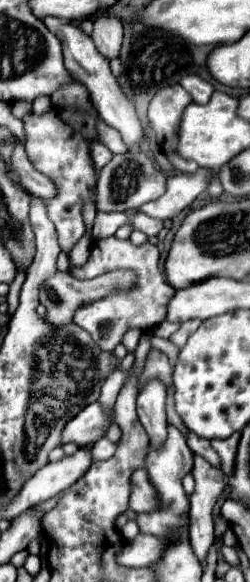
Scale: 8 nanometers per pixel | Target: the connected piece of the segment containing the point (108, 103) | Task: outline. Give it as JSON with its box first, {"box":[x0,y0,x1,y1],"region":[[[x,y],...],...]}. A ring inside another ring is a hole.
{"box":[43,17,143,147],"region":[[[45,17],[43,23],[47,25],[49,31],[53,31],[57,35],[57,39],[61,41],[63,45],[63,57],[65,57],[65,63],[69,67],[69,71],[75,75],[75,79],[79,79],[79,83],[83,83],[89,91],[89,99],[93,103],[93,107],[97,109],[99,117],[115,127],[121,135],[123,135],[123,141],[129,145],[129,147],[139,147],[141,139],[143,139],[143,131],[141,131],[141,123],[135,115],[135,109],[131,107],[131,103],[127,103],[127,99],[123,99],[123,93],[119,91],[119,85],[117,85],[117,79],[115,75],[111,73],[109,69],[109,59],[105,59],[97,47],[93,45],[93,39],[83,33],[77,25],[69,23],[69,21],[61,21],[57,17]]]}

